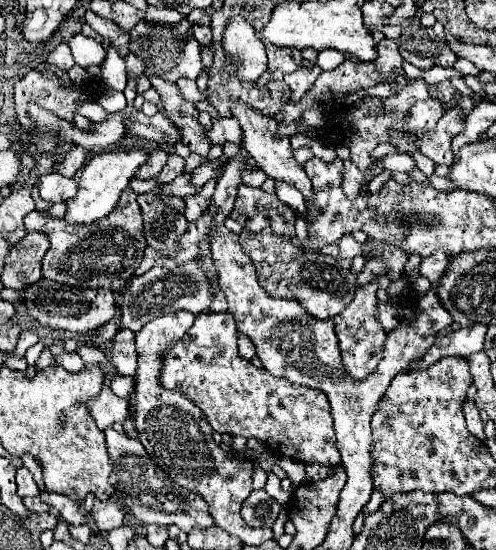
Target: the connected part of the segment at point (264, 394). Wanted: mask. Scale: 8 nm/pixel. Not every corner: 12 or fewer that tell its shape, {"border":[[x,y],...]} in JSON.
{"border":[[198,314],[160,382],[220,434],[336,466],[324,392],[254,368]]}

